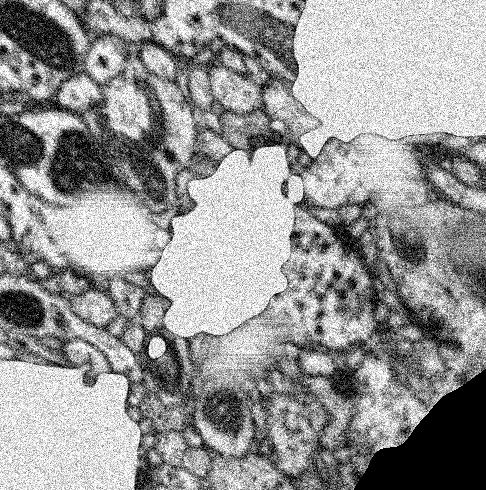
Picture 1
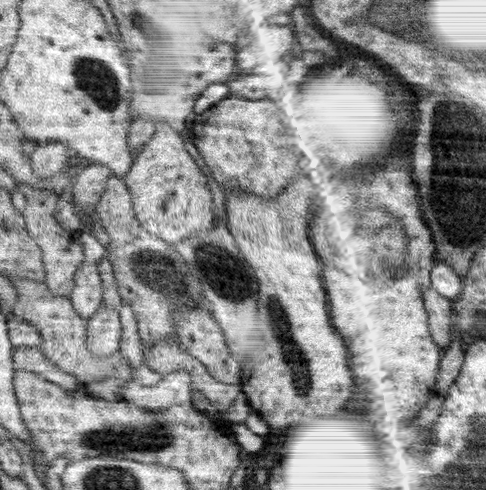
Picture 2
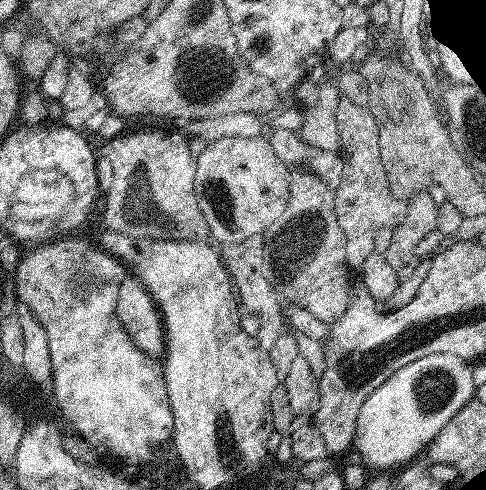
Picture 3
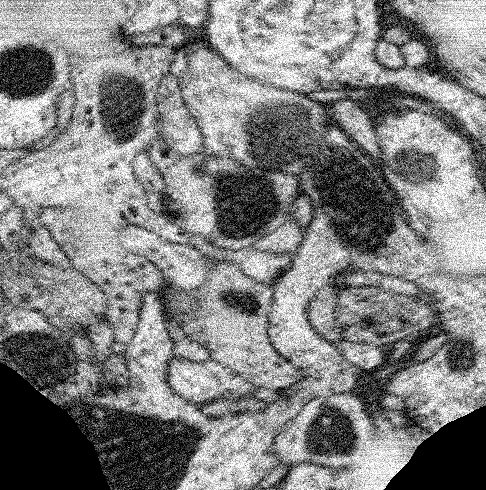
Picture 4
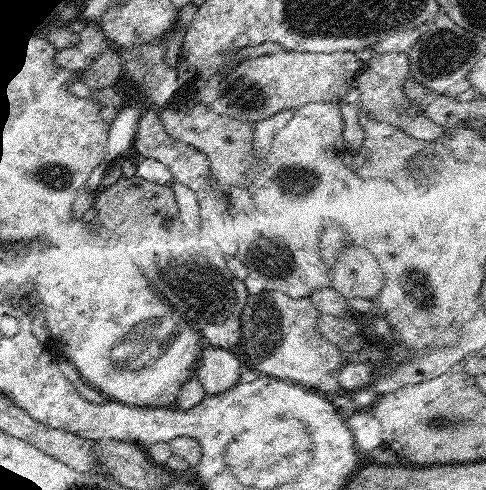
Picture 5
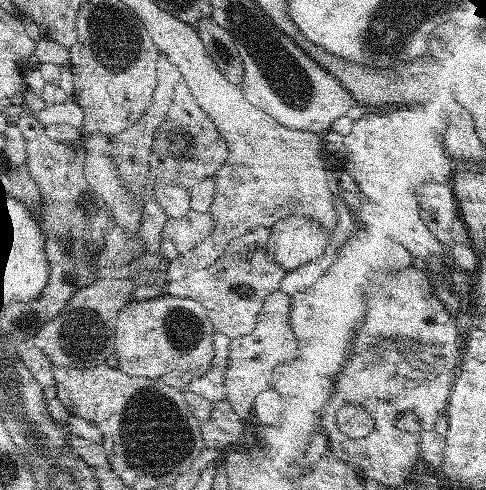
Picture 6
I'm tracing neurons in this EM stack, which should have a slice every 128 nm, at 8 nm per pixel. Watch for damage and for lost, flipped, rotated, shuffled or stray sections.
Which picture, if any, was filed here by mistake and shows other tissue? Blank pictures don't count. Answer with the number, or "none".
1

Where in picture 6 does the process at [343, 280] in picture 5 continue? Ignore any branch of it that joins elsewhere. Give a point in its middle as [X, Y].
[187, 232]

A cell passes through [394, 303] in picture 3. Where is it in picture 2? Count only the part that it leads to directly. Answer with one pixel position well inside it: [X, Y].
[23, 358]

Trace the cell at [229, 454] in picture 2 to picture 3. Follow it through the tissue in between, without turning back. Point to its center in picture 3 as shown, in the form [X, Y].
[468, 292]

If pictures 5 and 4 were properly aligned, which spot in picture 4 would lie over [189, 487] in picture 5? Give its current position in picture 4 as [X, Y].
[392, 8]

